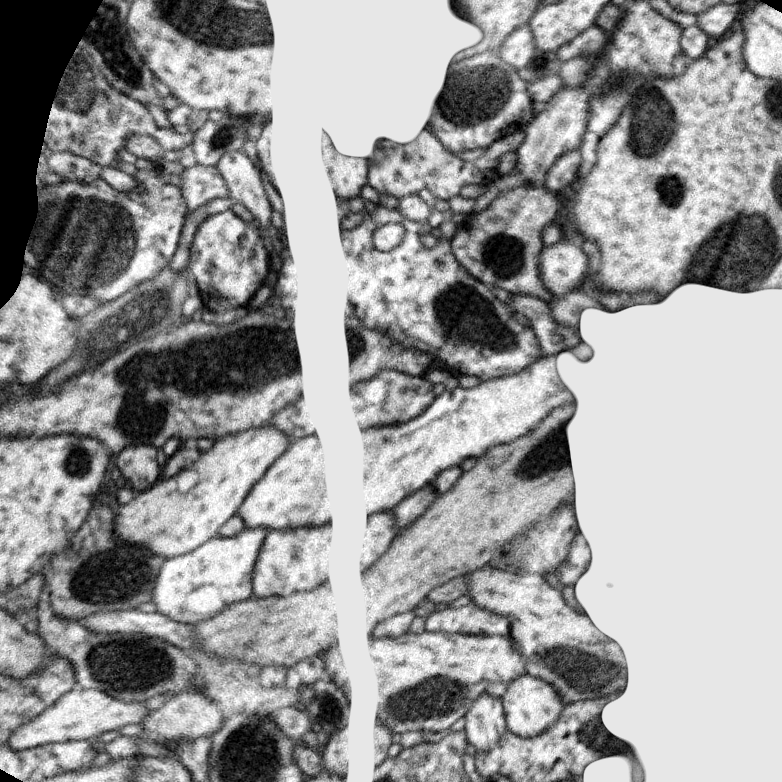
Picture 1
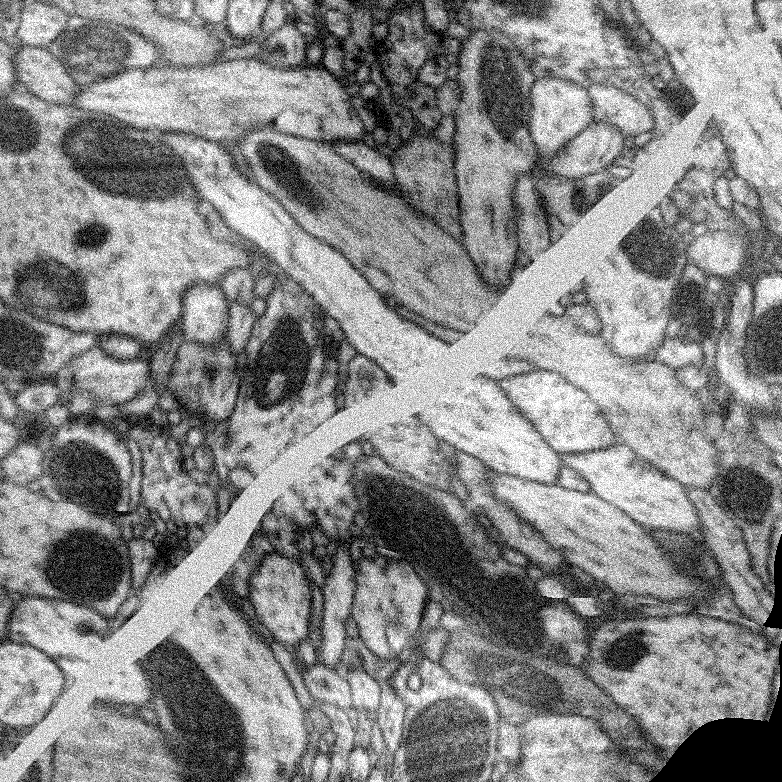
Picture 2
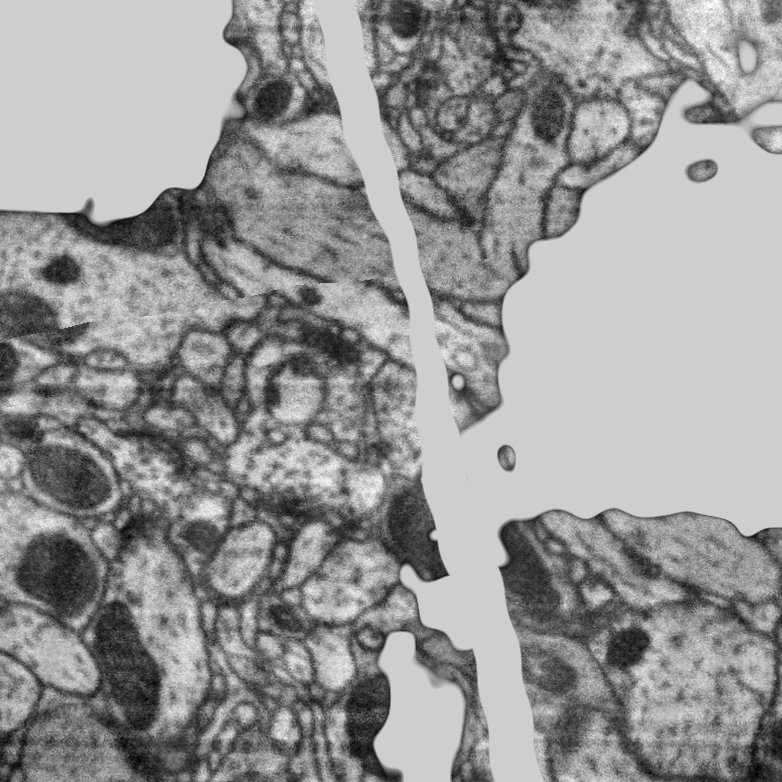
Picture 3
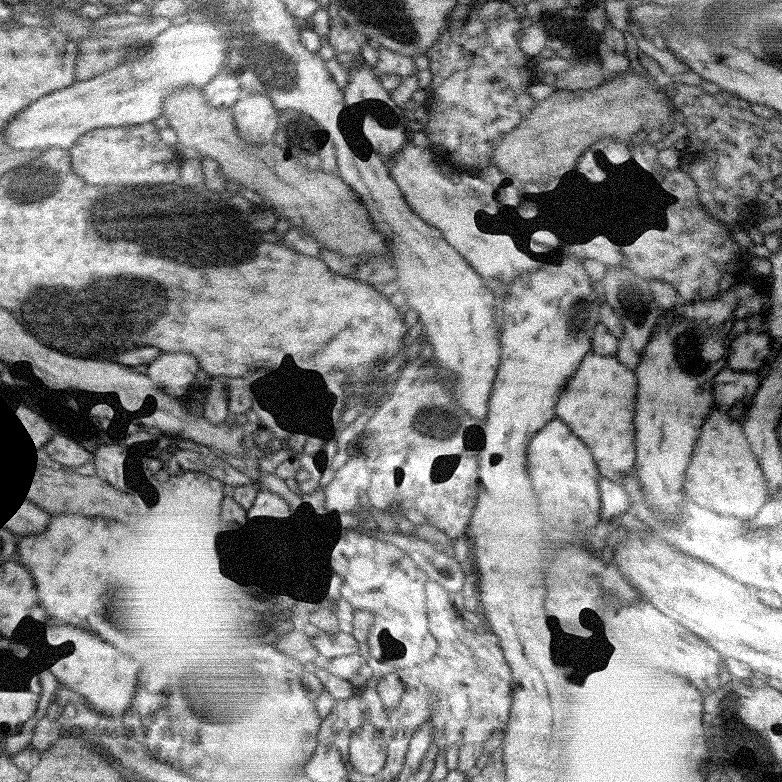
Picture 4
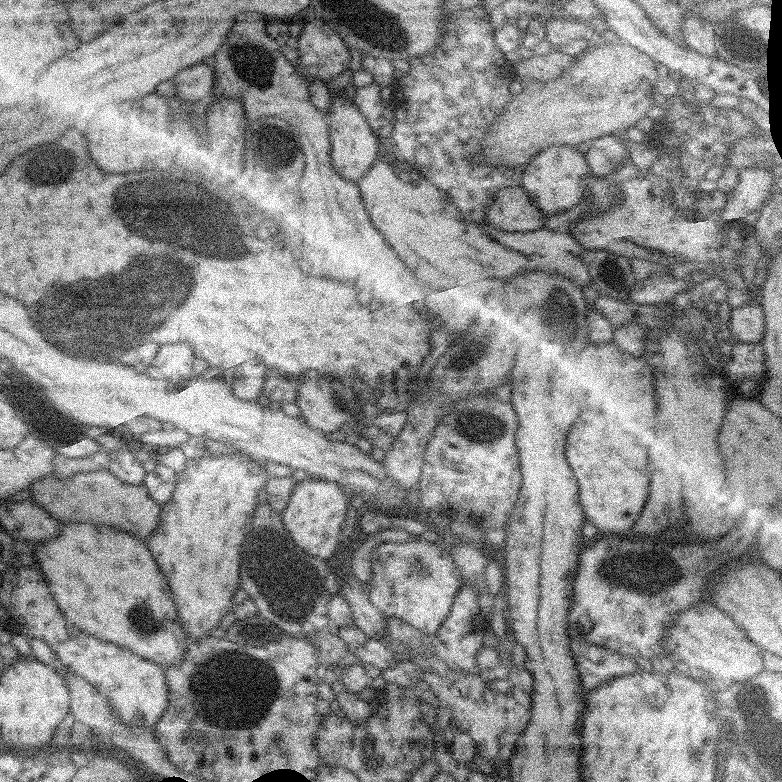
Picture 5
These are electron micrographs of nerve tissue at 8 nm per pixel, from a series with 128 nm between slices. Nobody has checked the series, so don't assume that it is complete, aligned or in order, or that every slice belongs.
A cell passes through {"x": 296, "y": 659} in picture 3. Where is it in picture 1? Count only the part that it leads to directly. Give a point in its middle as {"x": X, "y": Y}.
{"x": 200, "y": 184}

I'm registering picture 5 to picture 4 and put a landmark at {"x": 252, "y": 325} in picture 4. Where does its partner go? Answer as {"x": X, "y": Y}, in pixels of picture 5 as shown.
{"x": 240, "y": 325}

